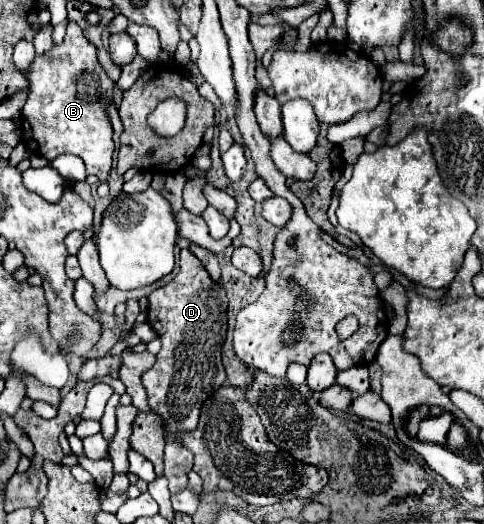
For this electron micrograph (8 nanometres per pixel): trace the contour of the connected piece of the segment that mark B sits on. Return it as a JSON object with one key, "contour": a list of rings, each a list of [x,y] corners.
{"contour":[[[68,23],[66,27],[66,37],[60,45],[54,45],[48,53],[36,55],[30,69],[28,69],[28,83],[30,91],[28,98],[22,109],[22,139],[24,145],[28,147],[30,153],[38,153],[52,161],[54,157],[62,153],[72,153],[76,157],[82,157],[86,163],[86,173],[96,175],[100,181],[104,181],[112,169],[112,153],[114,153],[114,143],[112,143],[112,123],[108,115],[108,107],[114,103],[112,91],[114,83],[102,69],[96,57],[94,45],[82,35],[82,29],[76,23]]]}

